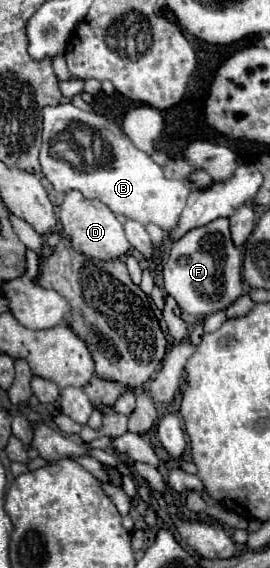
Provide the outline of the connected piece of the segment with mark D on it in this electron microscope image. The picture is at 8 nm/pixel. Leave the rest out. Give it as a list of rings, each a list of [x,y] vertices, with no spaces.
[[[77,190],[65,194],[65,200],[59,208],[59,220],[63,226],[63,234],[71,238],[73,248],[83,252],[85,256],[97,260],[117,260],[123,258],[131,248],[129,240],[125,238],[123,224],[117,220],[117,216],[103,202],[83,198],[83,194]]]

